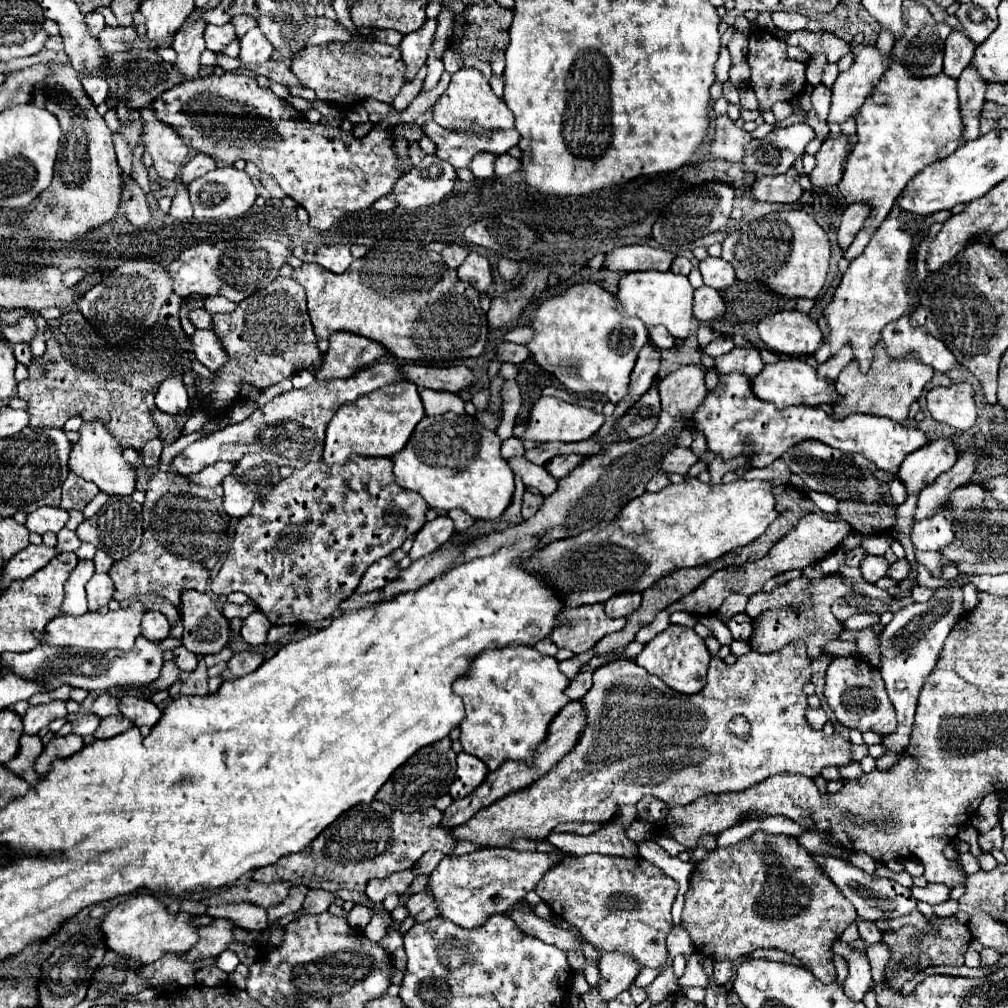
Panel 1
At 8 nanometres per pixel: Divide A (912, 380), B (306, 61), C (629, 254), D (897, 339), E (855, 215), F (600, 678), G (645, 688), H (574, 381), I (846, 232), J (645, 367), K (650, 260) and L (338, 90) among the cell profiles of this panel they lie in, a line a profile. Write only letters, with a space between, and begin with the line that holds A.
A
B L
C K
D
E I
F G
H
J

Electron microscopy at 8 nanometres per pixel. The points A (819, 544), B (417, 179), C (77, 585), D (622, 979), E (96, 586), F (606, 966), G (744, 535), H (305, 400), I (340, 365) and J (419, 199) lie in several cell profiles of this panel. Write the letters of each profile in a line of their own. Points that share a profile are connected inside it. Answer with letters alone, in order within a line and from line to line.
A
B J
C
D F
E
G
H
I

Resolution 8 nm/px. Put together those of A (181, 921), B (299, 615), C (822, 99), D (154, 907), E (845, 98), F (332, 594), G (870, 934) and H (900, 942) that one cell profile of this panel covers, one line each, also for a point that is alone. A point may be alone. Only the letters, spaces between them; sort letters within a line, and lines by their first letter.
A D
B F
C
E
G
H

